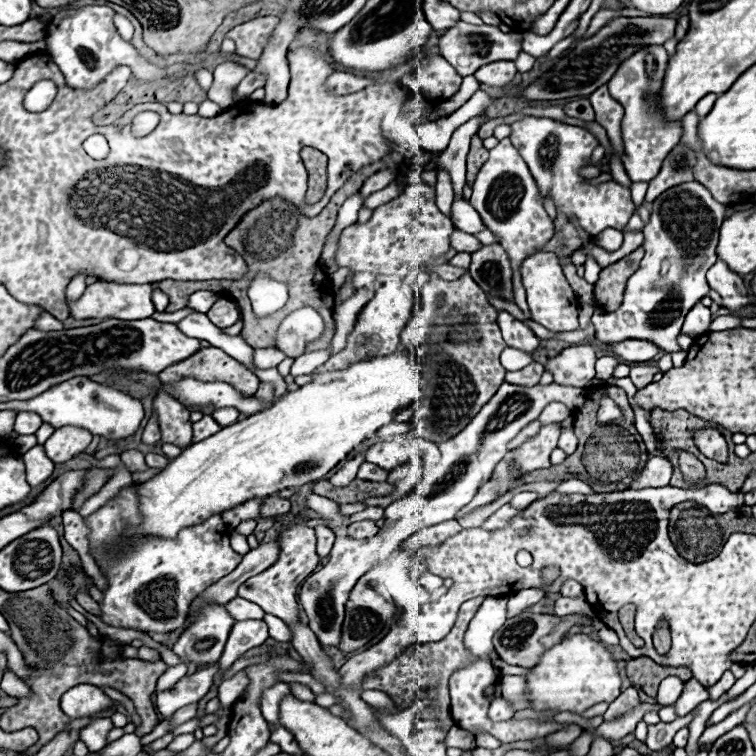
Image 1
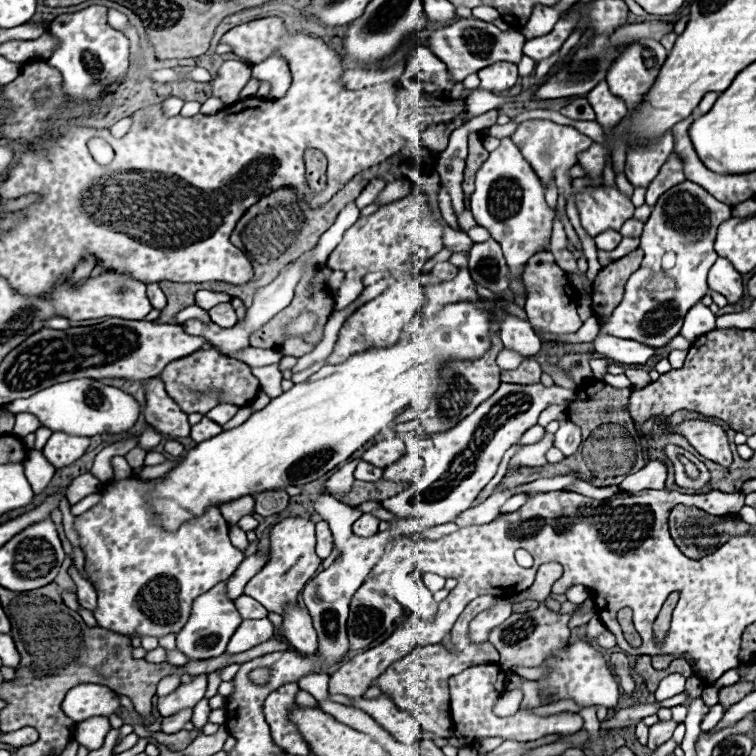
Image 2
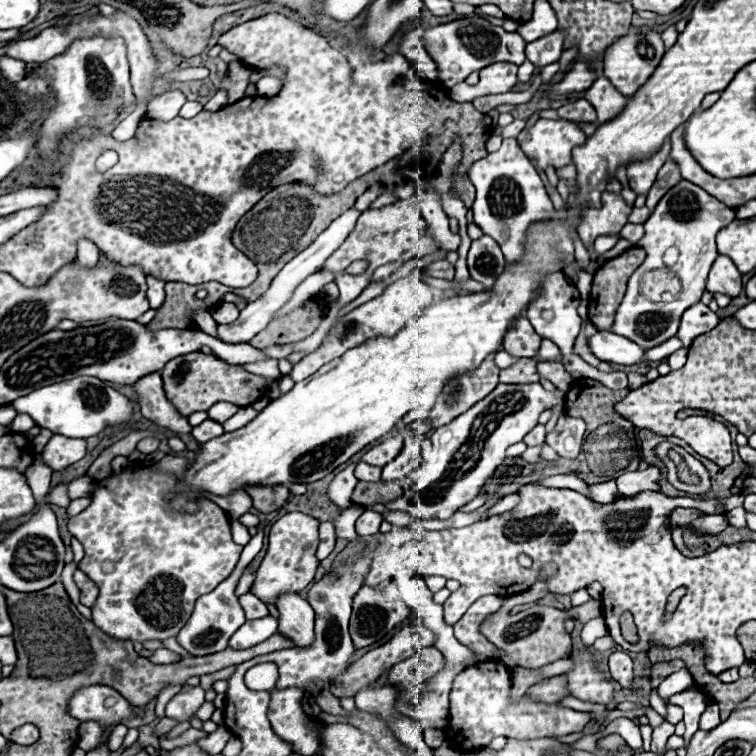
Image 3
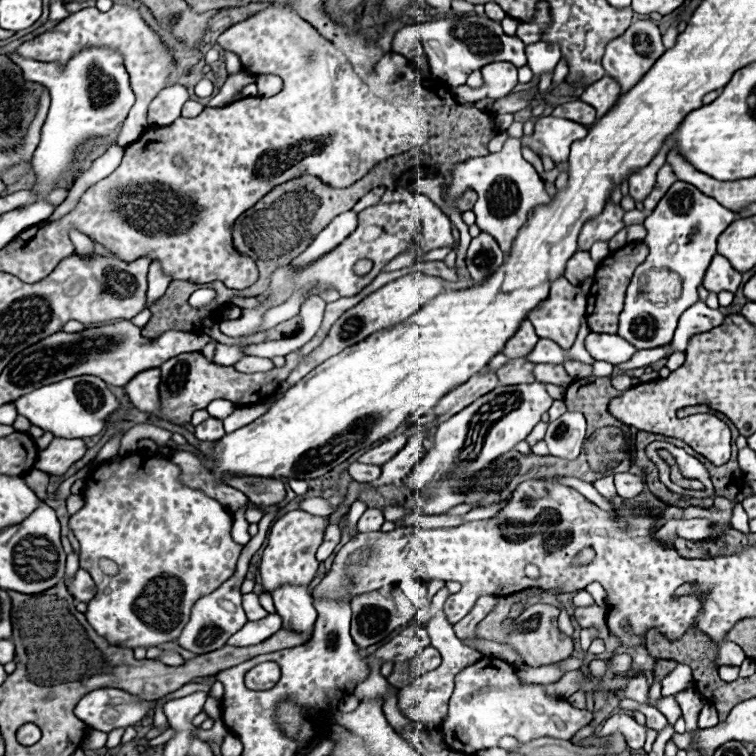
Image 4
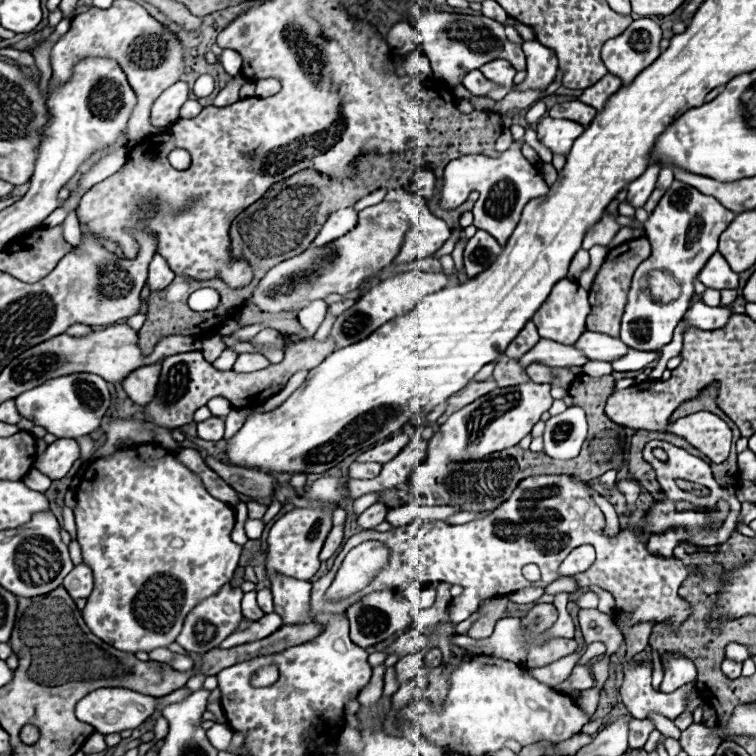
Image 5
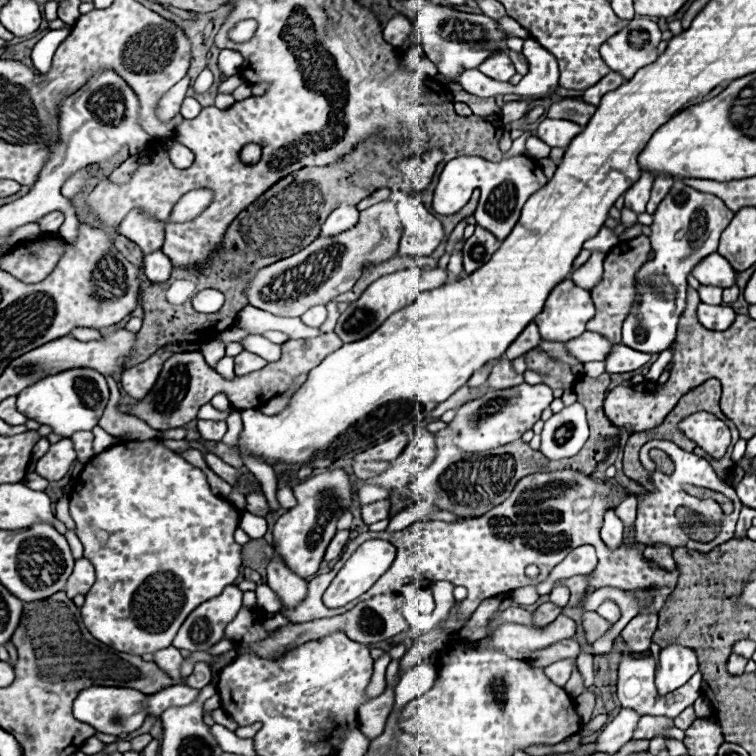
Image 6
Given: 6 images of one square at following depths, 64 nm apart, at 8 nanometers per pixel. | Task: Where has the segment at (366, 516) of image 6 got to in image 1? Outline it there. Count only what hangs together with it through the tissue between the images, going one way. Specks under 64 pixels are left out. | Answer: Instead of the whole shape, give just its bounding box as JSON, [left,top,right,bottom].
[348,520,378,538]

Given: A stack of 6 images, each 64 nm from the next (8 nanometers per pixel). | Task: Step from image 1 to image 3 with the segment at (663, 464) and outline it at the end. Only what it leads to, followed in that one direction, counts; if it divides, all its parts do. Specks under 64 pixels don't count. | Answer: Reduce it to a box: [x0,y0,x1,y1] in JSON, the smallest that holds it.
[618,466,660,496]

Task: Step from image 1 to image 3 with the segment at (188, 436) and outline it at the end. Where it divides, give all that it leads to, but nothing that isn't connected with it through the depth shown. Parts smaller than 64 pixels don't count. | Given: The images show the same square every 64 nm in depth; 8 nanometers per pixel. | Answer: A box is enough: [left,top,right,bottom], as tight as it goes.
[134,372,192,436]

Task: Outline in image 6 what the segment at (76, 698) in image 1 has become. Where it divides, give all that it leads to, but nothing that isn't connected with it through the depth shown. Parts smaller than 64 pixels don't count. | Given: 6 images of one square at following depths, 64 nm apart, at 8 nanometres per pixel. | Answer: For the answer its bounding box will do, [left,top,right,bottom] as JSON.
[74,686,148,734]

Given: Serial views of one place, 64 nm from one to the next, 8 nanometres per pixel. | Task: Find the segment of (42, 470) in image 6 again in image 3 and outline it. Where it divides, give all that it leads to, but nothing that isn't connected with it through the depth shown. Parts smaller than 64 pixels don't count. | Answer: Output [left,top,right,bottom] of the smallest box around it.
[42,434,86,470]

